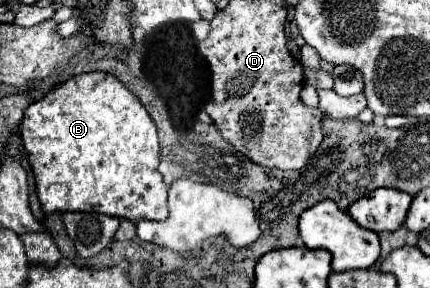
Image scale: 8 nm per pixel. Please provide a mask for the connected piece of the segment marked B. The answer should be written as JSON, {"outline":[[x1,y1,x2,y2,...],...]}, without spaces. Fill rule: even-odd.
{"outline":[[101,71,83,73,51,89,41,101,27,107,19,133,35,175,37,197,41,199,41,209,45,213,105,213,133,223,139,219,163,221,167,217,167,188,170,185,163,183,159,169,161,143,157,141,155,123,139,99,113,75]]}

